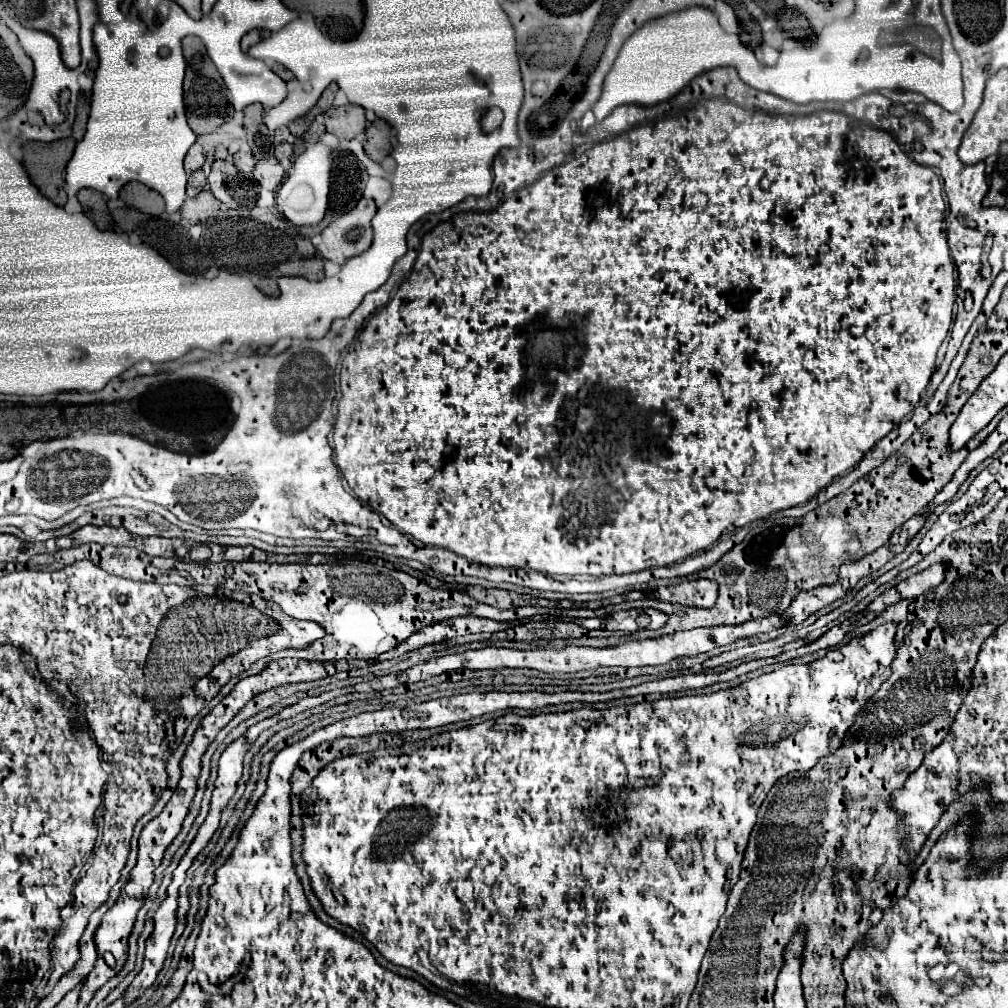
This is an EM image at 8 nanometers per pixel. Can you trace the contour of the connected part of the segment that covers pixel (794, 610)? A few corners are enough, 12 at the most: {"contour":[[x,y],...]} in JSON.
{"contour":[[819,589],[799,593],[779,619],[801,623],[819,611]]}

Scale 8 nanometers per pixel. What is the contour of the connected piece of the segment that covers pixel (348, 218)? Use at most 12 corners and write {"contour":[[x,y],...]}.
{"contour":[[371,199],[321,233],[321,255],[341,265],[373,243]]}

